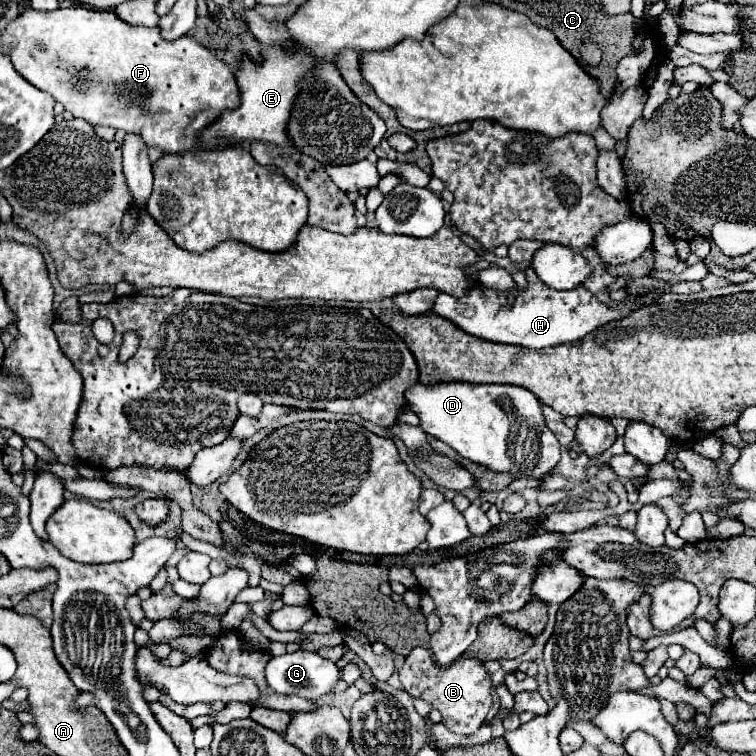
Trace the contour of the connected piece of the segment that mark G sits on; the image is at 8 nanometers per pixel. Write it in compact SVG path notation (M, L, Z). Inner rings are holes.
M299 649L295 653L285 653L281 657L273 657L267 663L265 677L267 677L269 687L273 691L277 691L277 693L297 695L297 697L305 697L305 699L317 701L317 699L333 693L337 683L343 679L343 669L335 661L325 659L319 653L311 653L311 651L301 651Z

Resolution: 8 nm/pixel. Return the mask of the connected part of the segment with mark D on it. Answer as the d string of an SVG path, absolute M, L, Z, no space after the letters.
M413 385L407 405L421 419L427 435L447 443L461 457L495 473L511 473L513 479L543 479L557 463L561 445L547 427L541 401L517 385Z

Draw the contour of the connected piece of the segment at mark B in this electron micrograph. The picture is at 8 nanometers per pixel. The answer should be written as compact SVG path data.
M415 647L413 653L405 657L403 667L399 669L399 681L411 697L423 699L433 709L441 711L443 723L451 731L461 735L475 733L485 723L485 715L489 713L493 703L491 679L483 669L481 661L475 661L475 659L457 659L455 663L443 667L429 657L427 649Z

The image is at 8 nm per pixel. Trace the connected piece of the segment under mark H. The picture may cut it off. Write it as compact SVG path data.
M527 269L525 275L527 275L529 285L525 291L519 291L511 307L507 305L505 293L487 289L483 285L475 285L475 289L471 289L467 295L459 299L447 293L439 293L437 301L431 307L431 313L445 317L447 321L455 323L459 329L463 329L465 333L473 337L493 341L493 343L511 343L511 345L521 345L529 349L539 349L539 347L551 347L551 345L561 345L561 343L573 343L585 337L587 333L591 333L593 329L597 329L599 325L625 317L627 313L637 309L639 299L643 299L645 303L651 303L661 295L661 293L627 295L625 301L629 307L611 309L609 305L597 301L597 297L589 293L583 285L569 289L569 291L557 291L557 289L543 285L535 269Z

